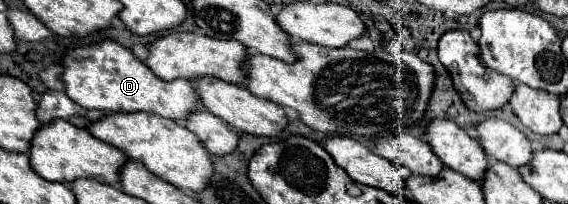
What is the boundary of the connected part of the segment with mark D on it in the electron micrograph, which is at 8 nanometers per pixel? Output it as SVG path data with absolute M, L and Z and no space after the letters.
M105 38L95 44L69 48L61 56L63 66L63 84L65 92L71 100L75 100L83 108L97 108L105 112L151 112L169 120L185 120L195 106L199 104L199 96L195 92L193 82L179 78L165 82L157 78L149 68L133 56L131 50L121 44Z

